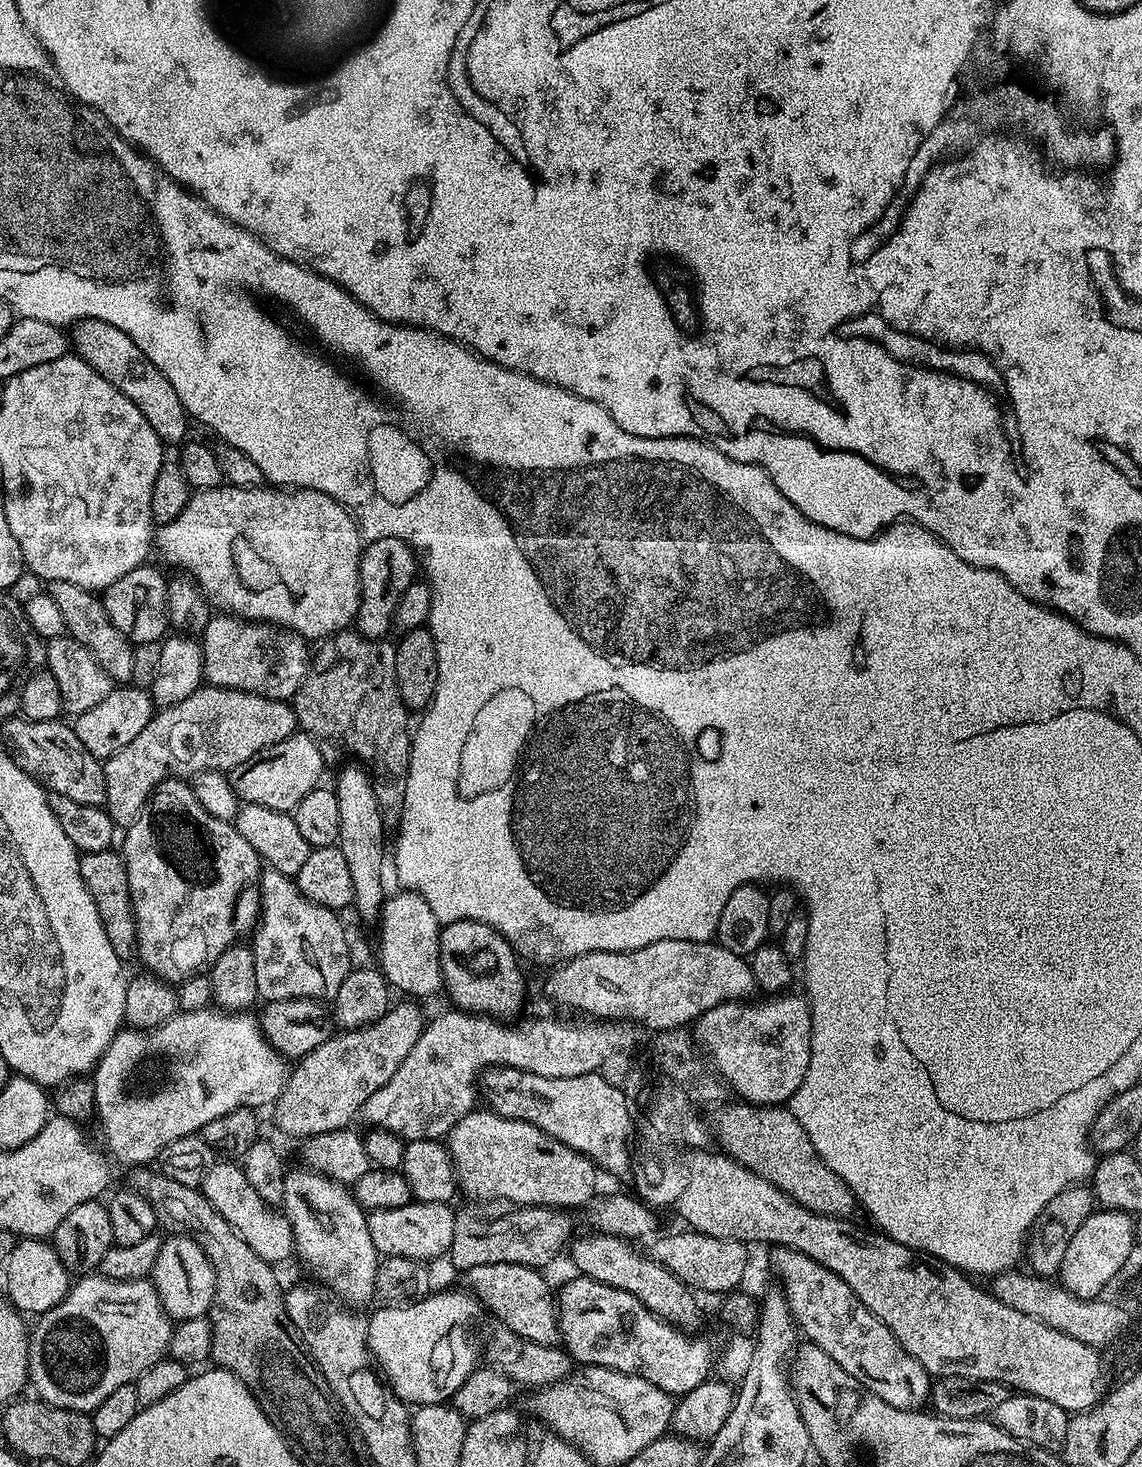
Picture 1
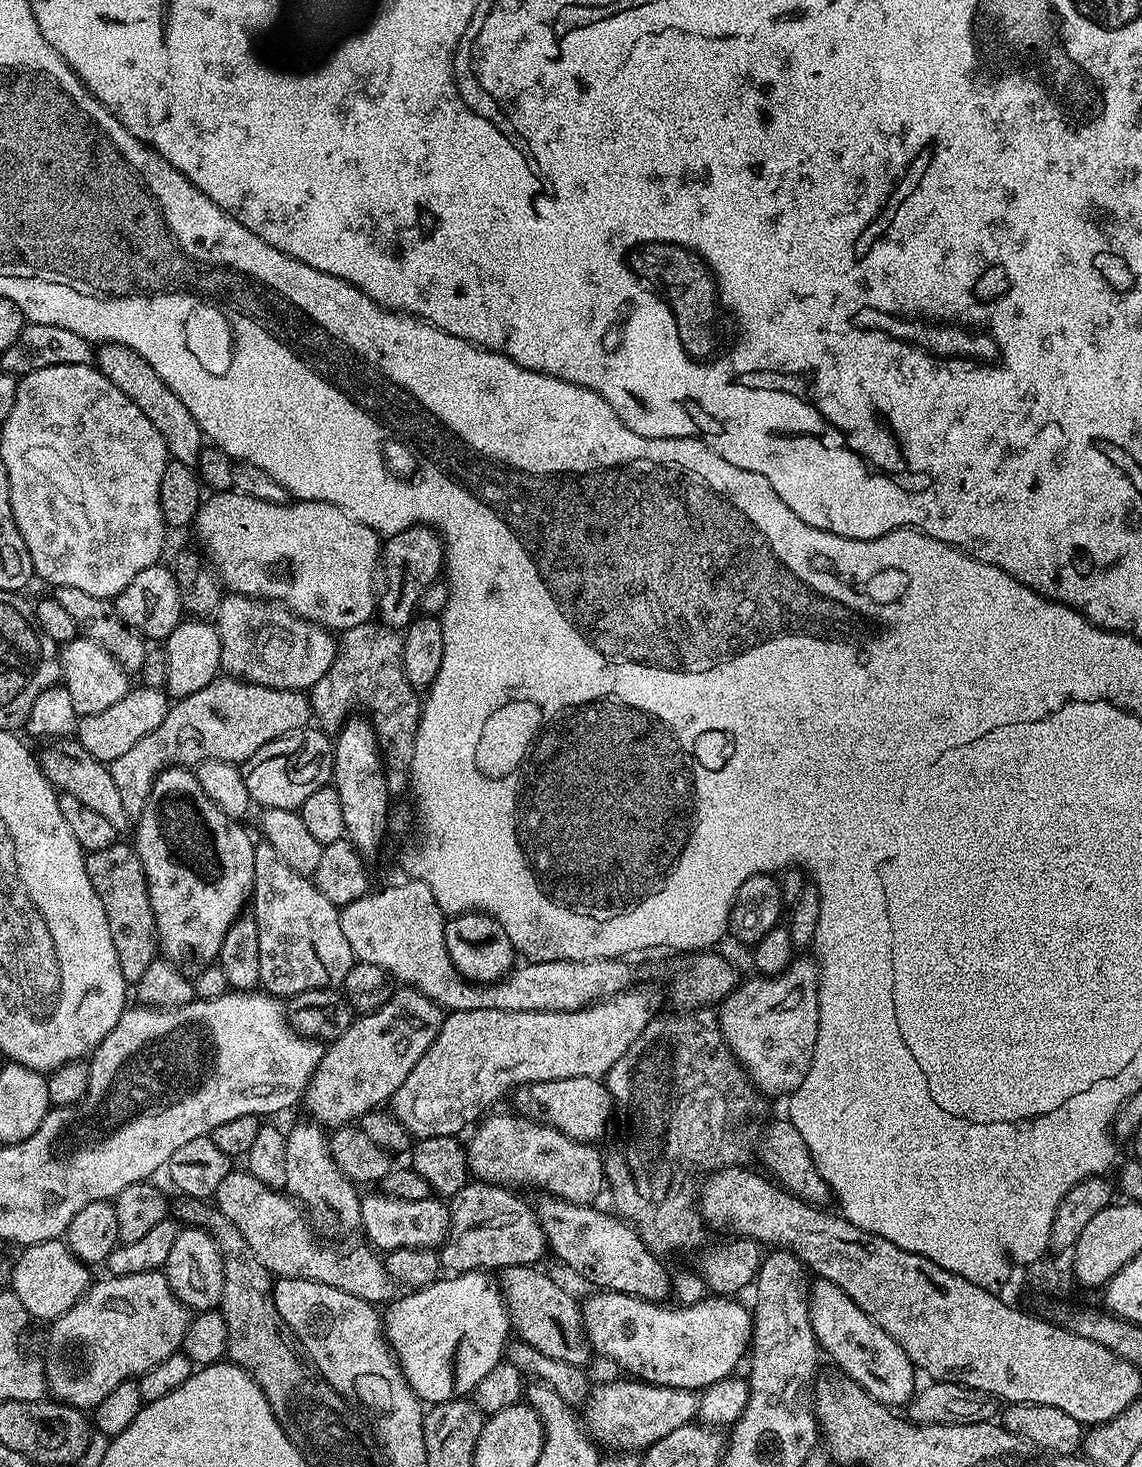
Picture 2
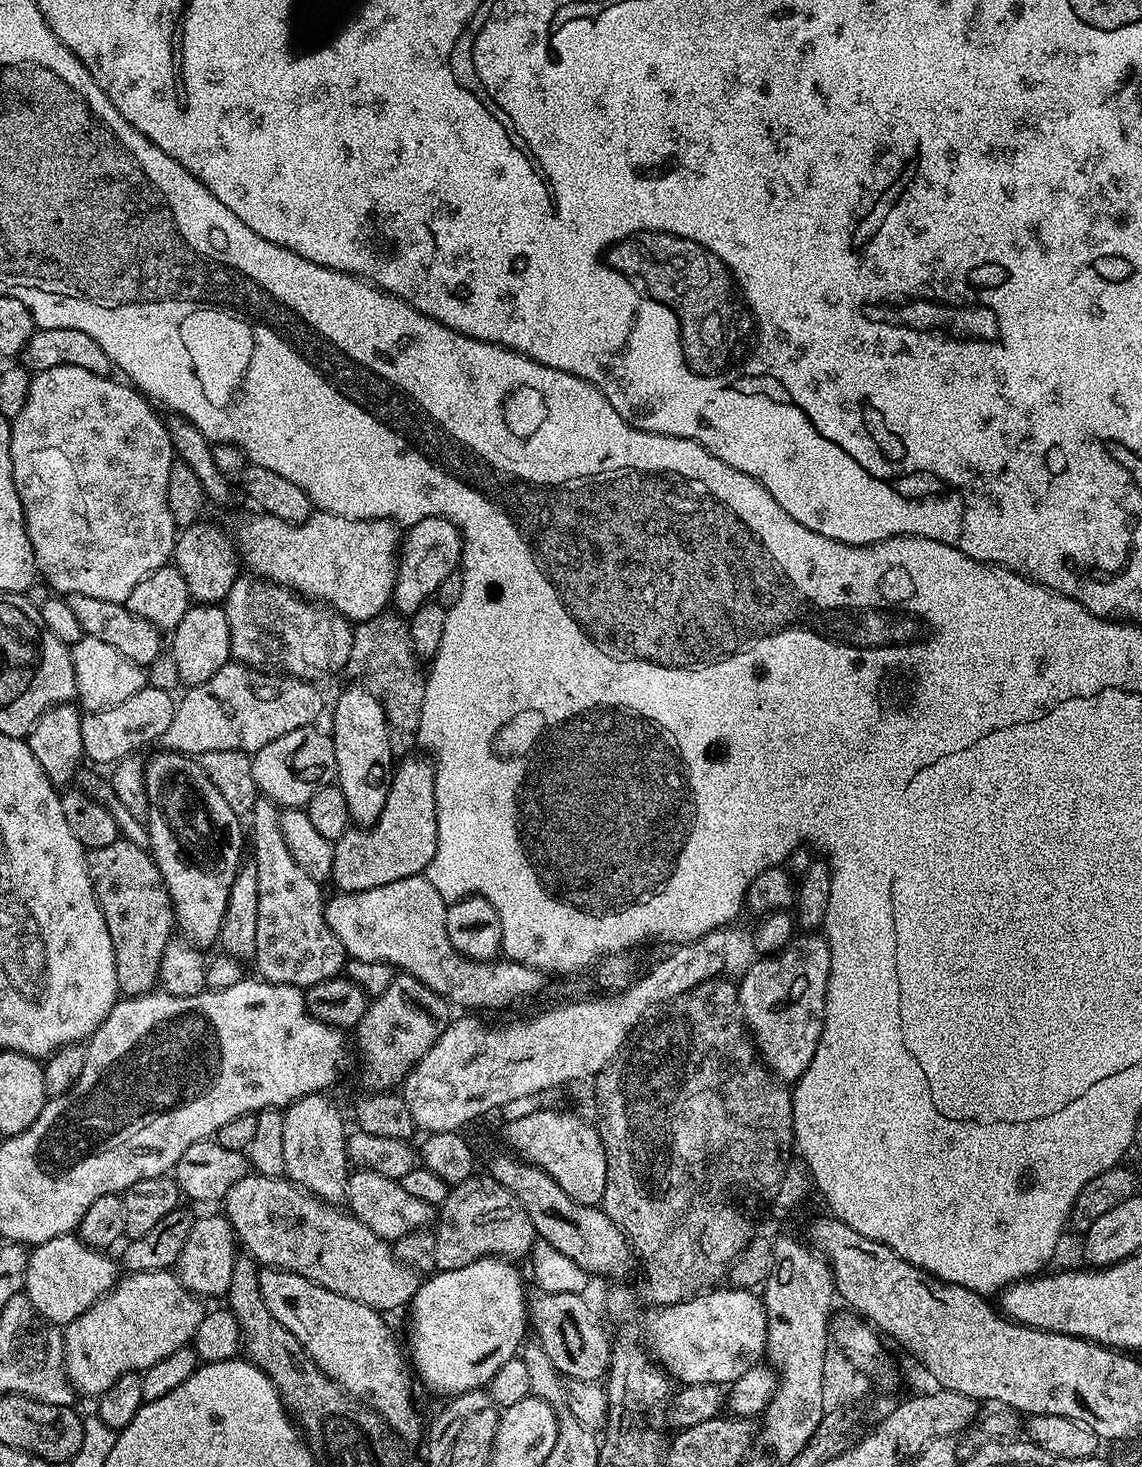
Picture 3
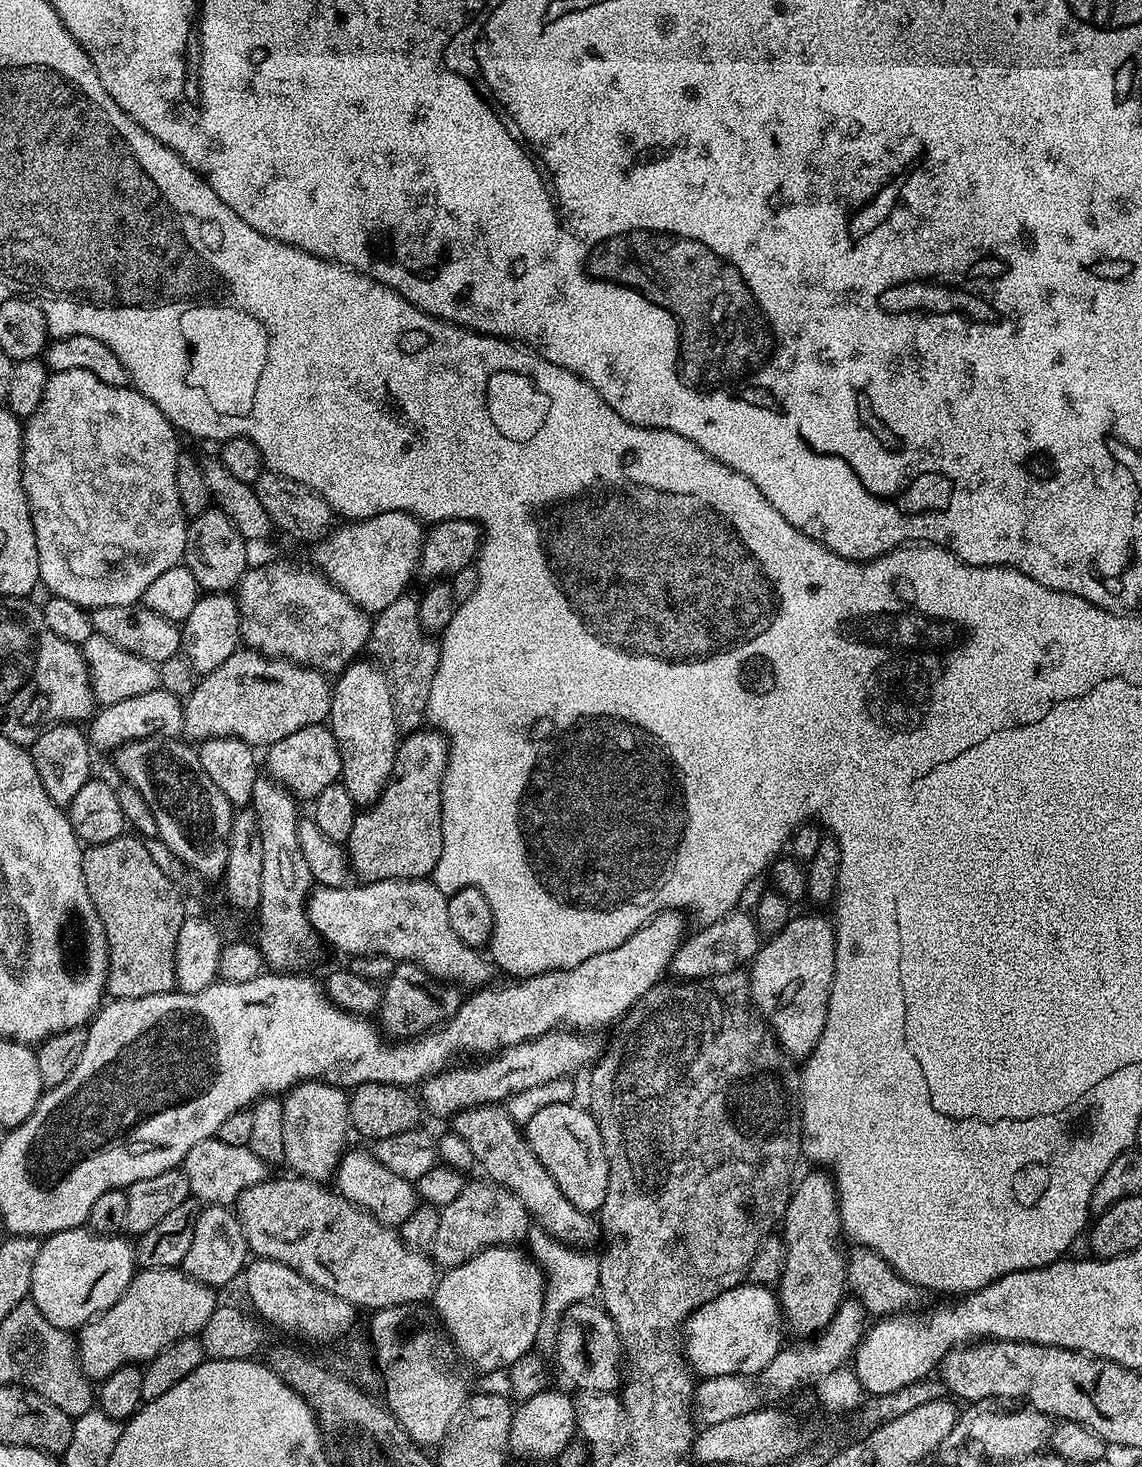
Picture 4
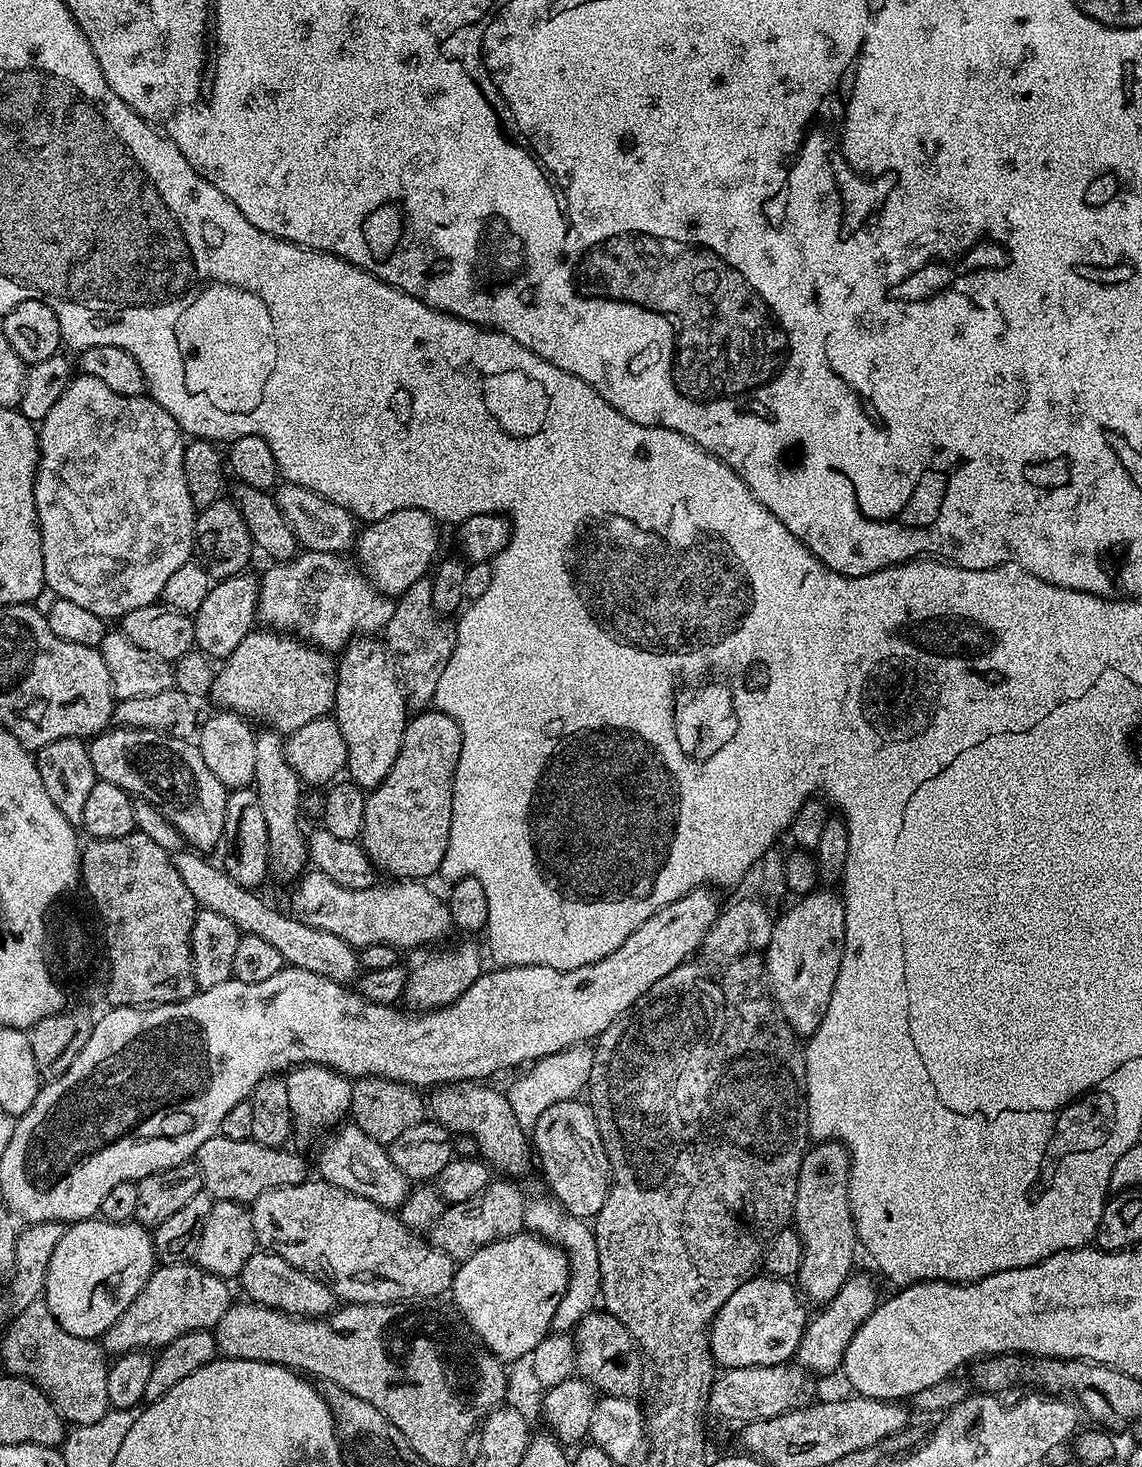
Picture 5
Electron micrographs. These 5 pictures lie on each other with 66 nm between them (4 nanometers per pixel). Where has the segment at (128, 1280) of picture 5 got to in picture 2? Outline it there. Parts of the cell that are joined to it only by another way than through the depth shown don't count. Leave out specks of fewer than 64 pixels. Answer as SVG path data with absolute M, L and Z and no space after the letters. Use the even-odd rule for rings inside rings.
M63 1239L47 1240L37 1244L27 1245L24 1252L16 1260L16 1265L10 1268L10 1291L18 1294L22 1306L37 1321L51 1322L58 1319L70 1306L74 1306L84 1297L90 1287L88 1280L89 1265L82 1263L68 1249Z

